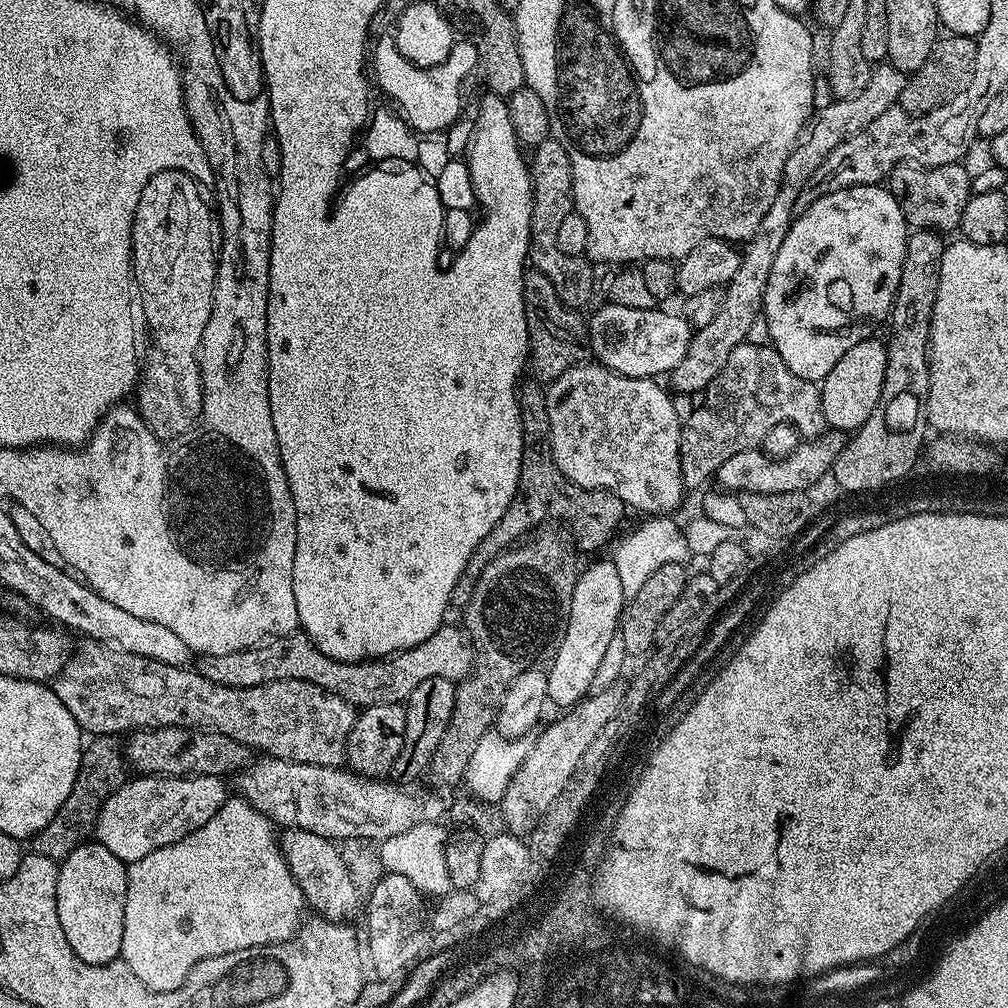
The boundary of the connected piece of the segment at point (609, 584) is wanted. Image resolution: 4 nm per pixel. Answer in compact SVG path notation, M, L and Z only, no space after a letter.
M604 558L583 572L584 569L577 575L574 594L570 598L566 638L562 638L562 646L556 648L556 655L551 657L546 668L549 701L553 705L561 704L564 710L589 695L594 674L605 657L610 640L620 627L620 616L624 613L626 603L618 570L612 565L611 559Z

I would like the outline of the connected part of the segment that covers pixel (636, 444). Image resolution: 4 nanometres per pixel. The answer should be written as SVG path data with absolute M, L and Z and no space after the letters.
M581 362L572 368L568 368L557 378L547 385L548 413L550 414L550 430L548 438L552 442L552 461L558 466L558 470L572 484L579 488L587 488L598 492L609 492L612 496L622 501L629 509L641 508L644 514L672 514L675 508L684 500L686 489L684 486L684 475L680 465L680 425L682 423L681 413L676 413L676 404L668 397L669 389L663 388L663 383L652 378L630 378L618 374L614 370L604 367L599 362Z

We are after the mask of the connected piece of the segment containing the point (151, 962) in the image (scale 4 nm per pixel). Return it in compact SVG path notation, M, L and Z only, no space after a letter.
M229 798L206 826L128 865L120 956L150 990L178 990L193 966L206 958L289 940L305 919L304 912L304 895L280 850L277 825L247 800Z

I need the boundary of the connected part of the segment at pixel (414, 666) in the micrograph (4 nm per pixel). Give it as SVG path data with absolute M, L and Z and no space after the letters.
M442 626L434 634L430 634L430 638L426 638L426 642L418 642L418 646L410 646L406 650L401 652L395 652L393 656L379 656L377 660L363 660L361 664L351 664L350 662L338 662L334 658L330 658L326 654L322 654L322 650L318 650L318 646L314 646L314 642L308 635L302 630L288 633L287 636L279 638L269 639L267 642L261 642L256 645L255 648L247 648L246 650L240 650L234 654L228 654L228 686L234 686L235 688L249 688L250 686L258 686L259 684L265 684L266 682L274 682L275 680L305 680L310 682L314 686L322 686L322 690L327 692L334 692L337 696L342 697L347 704L355 706L357 709L363 710L370 706L386 706L387 704L404 704L407 701L407 696L411 692L416 692L425 687L434 678L446 678L447 680L461 681L472 670L474 663L474 653L471 643L466 635L463 627L457 626L457 628L448 628L449 626Z

